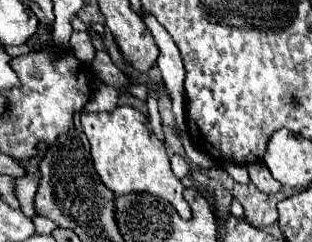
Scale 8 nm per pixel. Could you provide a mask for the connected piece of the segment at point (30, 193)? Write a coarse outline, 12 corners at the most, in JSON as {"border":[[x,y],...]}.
{"border":[[34,177],[16,183],[16,197],[24,215],[36,219],[34,207],[38,181]]}

